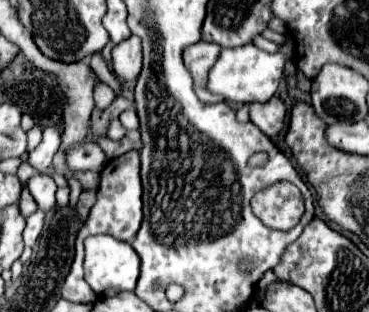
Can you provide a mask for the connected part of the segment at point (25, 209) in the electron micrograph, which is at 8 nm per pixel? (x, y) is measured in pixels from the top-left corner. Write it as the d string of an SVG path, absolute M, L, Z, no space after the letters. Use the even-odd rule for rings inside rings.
M23 185L23 193L21 193L21 199L19 199L19 207L21 207L21 213L23 213L25 217L29 217L33 211L37 211L37 203L35 203L35 199L31 197L27 185Z

